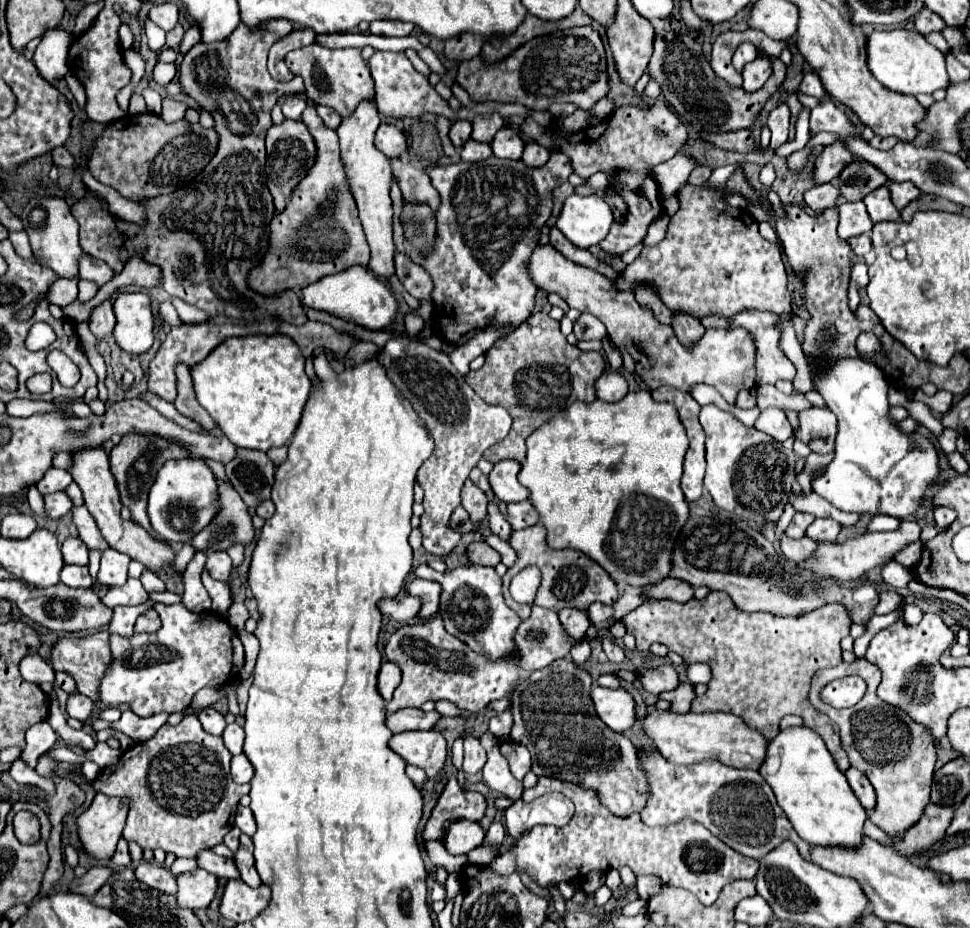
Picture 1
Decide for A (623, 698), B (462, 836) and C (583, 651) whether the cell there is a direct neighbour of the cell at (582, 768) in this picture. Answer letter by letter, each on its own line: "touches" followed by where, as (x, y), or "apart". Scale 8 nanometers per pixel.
A: touches (599, 716)
B: apart
C: touches (575, 662)

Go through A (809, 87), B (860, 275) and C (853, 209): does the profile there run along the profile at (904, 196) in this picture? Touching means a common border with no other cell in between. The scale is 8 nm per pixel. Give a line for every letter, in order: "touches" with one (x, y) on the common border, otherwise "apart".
A: apart
B: apart
C: apart

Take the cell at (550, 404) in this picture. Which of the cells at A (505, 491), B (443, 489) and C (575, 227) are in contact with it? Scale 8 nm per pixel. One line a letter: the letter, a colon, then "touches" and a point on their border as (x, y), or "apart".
A: touches (508, 459)
B: touches (490, 404)
C: apart

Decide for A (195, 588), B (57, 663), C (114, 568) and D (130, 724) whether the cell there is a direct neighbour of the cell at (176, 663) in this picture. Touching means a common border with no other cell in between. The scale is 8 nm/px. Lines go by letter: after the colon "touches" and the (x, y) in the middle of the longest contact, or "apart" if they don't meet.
A: touches (194, 609)
B: touches (106, 671)
C: apart
D: touches (146, 716)

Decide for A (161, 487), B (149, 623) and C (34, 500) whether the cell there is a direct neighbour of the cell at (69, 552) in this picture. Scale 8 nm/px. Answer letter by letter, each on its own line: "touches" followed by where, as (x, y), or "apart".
A: apart
B: apart
C: apart

